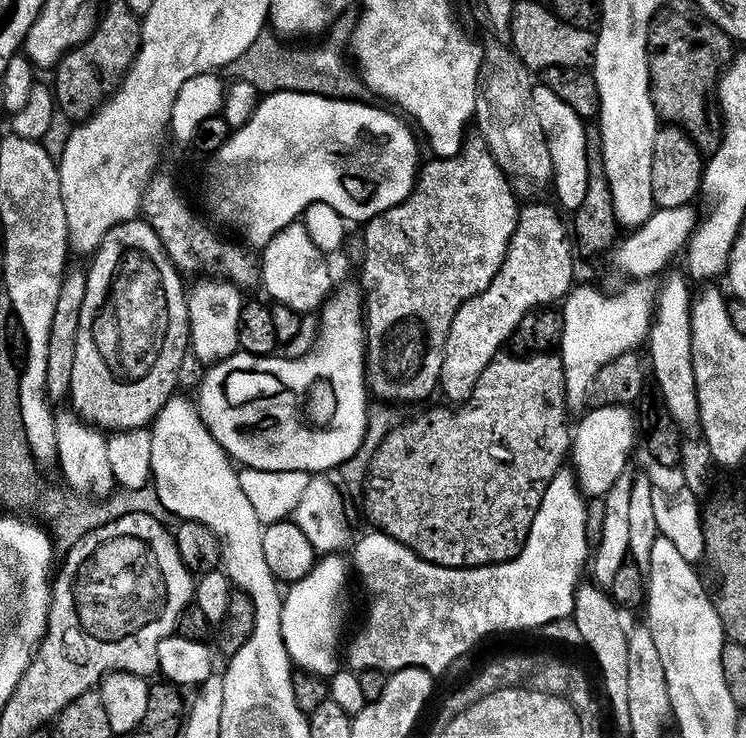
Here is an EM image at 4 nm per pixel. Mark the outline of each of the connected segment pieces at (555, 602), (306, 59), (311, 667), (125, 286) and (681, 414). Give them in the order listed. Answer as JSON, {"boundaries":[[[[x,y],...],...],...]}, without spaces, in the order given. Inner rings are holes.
{"boundaries":[[[[571,471],[554,474],[534,522],[530,522],[530,534],[520,547],[520,553],[501,564],[487,564],[477,568],[443,568],[423,560],[402,542],[390,538],[385,532],[371,530],[360,541],[355,541],[350,564],[360,575],[360,584],[368,595],[368,613],[364,625],[356,632],[348,648],[347,667],[359,674],[371,668],[381,668],[394,673],[399,668],[424,668],[439,674],[444,672],[459,656],[464,656],[483,636],[491,632],[524,632],[527,628],[538,630],[544,623],[566,619],[575,610],[576,588],[582,583],[580,571],[585,571],[590,556],[586,538],[586,500]]],[[[270,28],[259,32],[254,40],[234,62],[228,64],[227,73],[233,79],[250,82],[259,93],[300,92],[314,93],[336,99],[359,100],[367,103],[371,92],[365,86],[357,69],[346,62],[340,49],[332,46],[324,48],[290,48]]],[[[325,555],[317,559],[303,578],[283,593],[282,638],[293,665],[301,673],[316,678],[331,678],[338,670],[336,651],[340,648],[340,631],[344,628],[344,595],[348,592],[350,564],[343,555]]],[[[143,218],[127,220],[116,224],[106,234],[106,238],[91,257],[92,269],[87,269],[86,298],[82,302],[82,318],[78,318],[78,346],[74,346],[74,370],[70,374],[71,407],[77,416],[101,430],[123,430],[125,428],[148,428],[156,415],[166,406],[166,402],[177,391],[176,383],[180,380],[180,367],[184,364],[184,355],[190,352],[188,342],[188,298],[186,284],[180,281],[181,269],[172,263],[168,252],[162,246],[158,234]]],[[[668,276],[664,285],[655,293],[654,315],[651,319],[651,332],[646,339],[646,349],[652,355],[650,372],[656,375],[660,396],[664,399],[667,415],[677,425],[695,425],[698,420],[696,383],[692,369],[692,301],[693,293],[688,293],[688,284],[680,276]]]]}

